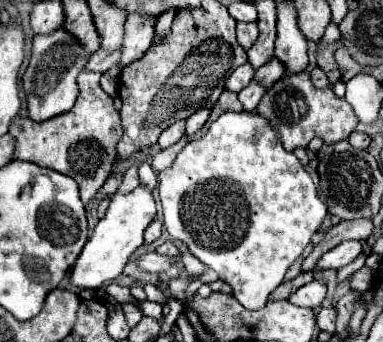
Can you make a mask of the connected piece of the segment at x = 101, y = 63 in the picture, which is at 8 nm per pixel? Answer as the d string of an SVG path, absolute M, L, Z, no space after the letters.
M97 50L95 54L89 56L89 62L87 62L85 70L91 70L91 72L105 72L105 70L109 70L111 66L117 66L119 58L121 58L121 50L115 50L115 52Z

